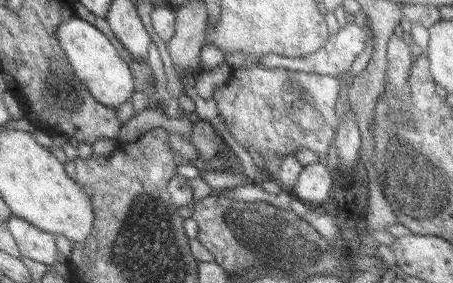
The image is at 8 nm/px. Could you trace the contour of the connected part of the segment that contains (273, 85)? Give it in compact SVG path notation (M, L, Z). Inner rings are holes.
M253 64L251 68L233 69L229 80L213 90L212 98L217 104L219 116L223 118L225 130L231 134L233 141L241 144L245 149L253 148L253 152L257 152L262 160L269 156L295 155L297 148L310 150L315 156L324 159L335 138L338 119L334 114L334 104L340 86L341 82L334 76L285 69L264 69ZM287 80L299 84L305 92L311 94L313 108L317 108L321 118L319 130L303 132L297 124L291 122L289 112L285 110L285 104L281 98L281 92ZM323 92L329 98L323 98Z

